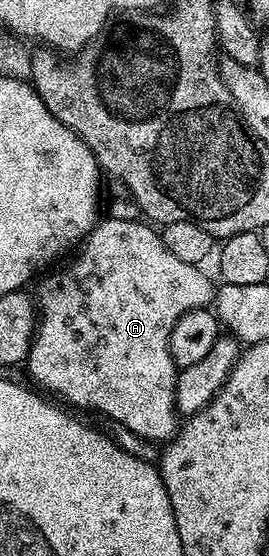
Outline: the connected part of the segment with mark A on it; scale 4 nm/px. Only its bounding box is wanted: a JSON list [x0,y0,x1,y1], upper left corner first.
[25,218,217,441]

